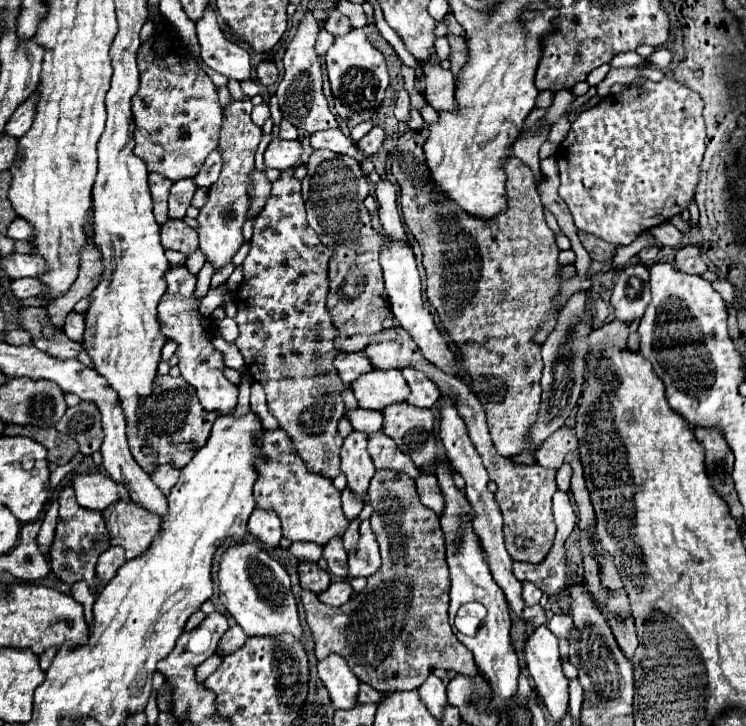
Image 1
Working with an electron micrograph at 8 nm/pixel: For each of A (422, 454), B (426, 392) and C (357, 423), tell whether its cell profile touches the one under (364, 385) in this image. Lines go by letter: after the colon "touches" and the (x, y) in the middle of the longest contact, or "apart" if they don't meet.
A: touches (392, 403)
B: touches (407, 384)
C: touches (369, 409)

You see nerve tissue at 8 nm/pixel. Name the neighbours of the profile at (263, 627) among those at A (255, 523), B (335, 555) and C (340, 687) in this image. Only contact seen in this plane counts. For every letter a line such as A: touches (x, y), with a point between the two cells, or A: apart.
A: touches (262, 543)
B: apart
C: apart

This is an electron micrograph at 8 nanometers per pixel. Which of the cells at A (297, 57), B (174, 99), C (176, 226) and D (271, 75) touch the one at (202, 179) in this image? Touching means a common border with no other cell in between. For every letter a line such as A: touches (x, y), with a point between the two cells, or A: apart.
A: apart
B: touches (203, 163)
C: apart
D: apart

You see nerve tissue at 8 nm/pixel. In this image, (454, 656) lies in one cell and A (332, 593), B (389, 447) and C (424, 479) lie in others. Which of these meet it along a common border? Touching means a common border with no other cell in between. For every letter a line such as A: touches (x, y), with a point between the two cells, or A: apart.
A: touches (331, 604)
B: touches (398, 472)
C: touches (422, 503)

